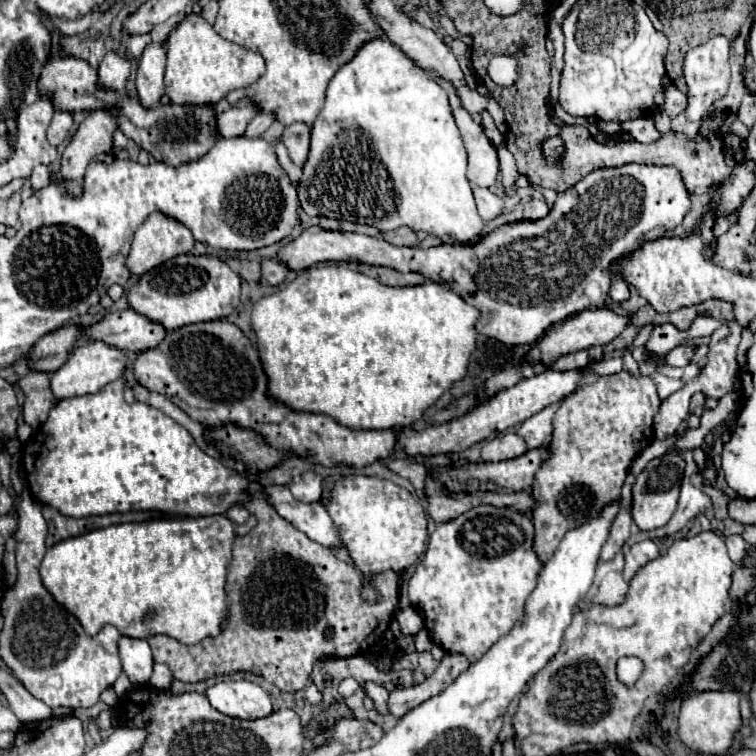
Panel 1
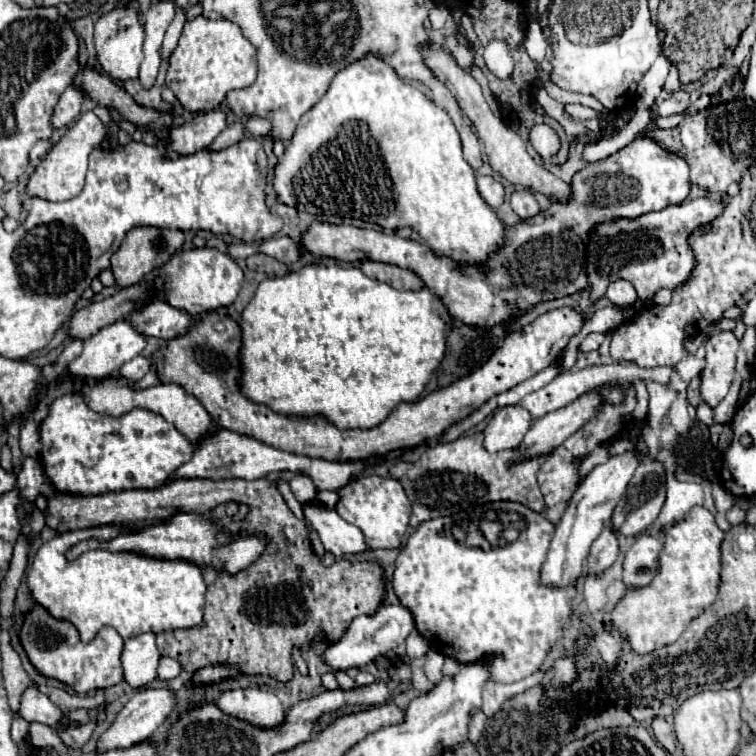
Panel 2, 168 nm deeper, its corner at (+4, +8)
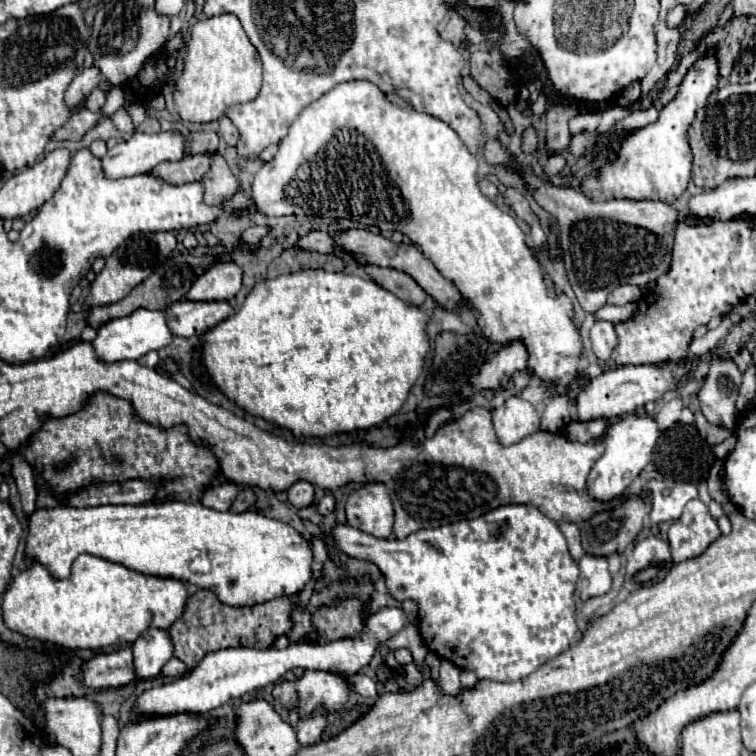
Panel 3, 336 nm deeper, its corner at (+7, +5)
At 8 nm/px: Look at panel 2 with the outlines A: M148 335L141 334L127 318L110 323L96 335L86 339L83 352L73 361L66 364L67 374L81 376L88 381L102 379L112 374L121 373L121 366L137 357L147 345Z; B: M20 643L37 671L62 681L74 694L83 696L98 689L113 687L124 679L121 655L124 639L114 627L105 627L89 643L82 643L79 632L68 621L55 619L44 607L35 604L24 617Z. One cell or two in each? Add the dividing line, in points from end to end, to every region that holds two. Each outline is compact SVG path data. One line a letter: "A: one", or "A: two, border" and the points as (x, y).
A: one
B: one

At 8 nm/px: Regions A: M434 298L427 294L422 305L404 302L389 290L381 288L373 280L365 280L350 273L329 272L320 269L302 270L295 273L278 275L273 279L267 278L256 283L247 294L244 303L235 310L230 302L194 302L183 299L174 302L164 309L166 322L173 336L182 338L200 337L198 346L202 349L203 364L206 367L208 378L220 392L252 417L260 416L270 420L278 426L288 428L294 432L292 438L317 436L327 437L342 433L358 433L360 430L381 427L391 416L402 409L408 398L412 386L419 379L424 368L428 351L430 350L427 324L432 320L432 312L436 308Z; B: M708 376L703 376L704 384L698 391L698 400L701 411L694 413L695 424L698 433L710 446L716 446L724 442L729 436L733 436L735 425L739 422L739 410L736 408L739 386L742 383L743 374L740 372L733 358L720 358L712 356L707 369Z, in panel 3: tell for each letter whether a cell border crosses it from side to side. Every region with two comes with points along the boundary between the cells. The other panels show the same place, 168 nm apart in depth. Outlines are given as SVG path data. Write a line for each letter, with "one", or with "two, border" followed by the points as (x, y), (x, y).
A: two, border (236, 310), (222, 319), (213, 328), (208, 329), (201, 337)
B: two, border (701, 410), (701, 413), (709, 421), (723, 425), (732, 431)

